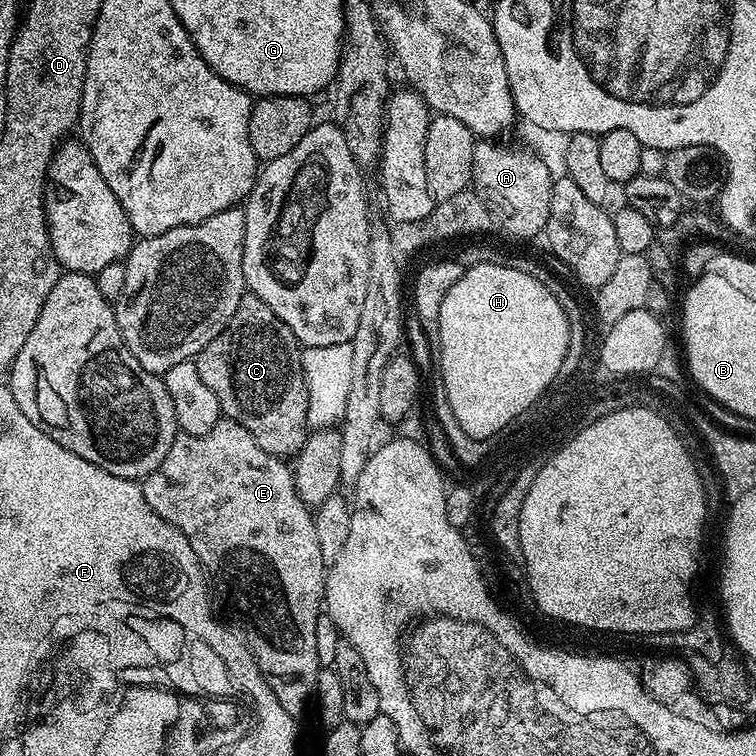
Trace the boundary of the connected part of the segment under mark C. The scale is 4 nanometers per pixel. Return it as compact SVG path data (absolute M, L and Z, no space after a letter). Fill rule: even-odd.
M245 294L222 334L211 340L194 360L202 382L218 397L221 413L246 426L262 450L281 458L295 457L310 435L308 387L303 371L292 372L295 344L290 326L281 322L262 298Z

